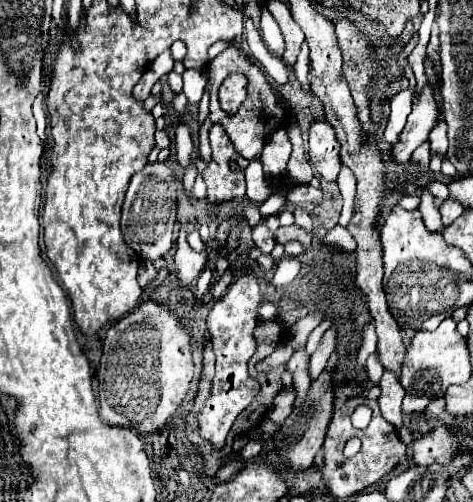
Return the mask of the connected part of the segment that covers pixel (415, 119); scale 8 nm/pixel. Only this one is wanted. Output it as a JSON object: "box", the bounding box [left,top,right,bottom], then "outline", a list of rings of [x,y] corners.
{"box":[392,23,442,163],"outline":[[[434,23],[432,27],[432,37],[430,37],[430,43],[428,43],[428,49],[426,49],[426,57],[434,69],[434,75],[436,79],[434,81],[426,81],[424,89],[420,91],[418,95],[418,101],[412,105],[412,113],[408,115],[408,123],[400,135],[400,143],[394,145],[392,149],[392,157],[394,161],[402,163],[402,161],[408,161],[410,155],[414,153],[414,149],[418,145],[422,145],[424,141],[428,141],[428,135],[430,131],[436,127],[438,123],[438,117],[440,117],[440,107],[434,99],[434,89],[442,85],[442,63],[440,63],[440,55],[438,55],[438,25]]]}

